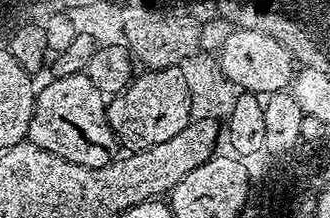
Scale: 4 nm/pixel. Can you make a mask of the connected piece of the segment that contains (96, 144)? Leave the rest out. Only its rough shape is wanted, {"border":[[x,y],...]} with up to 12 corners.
{"border":[[86,72],[35,95],[27,140],[81,167],[121,146]]}

